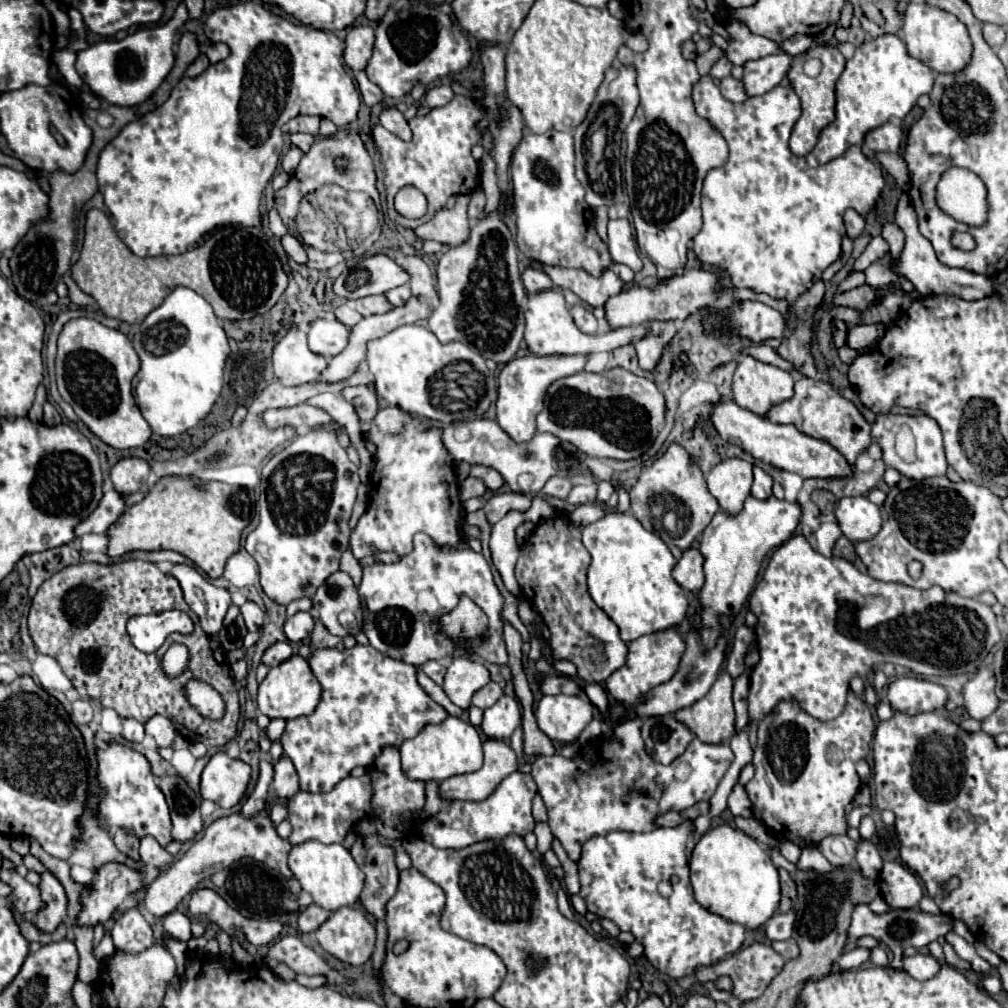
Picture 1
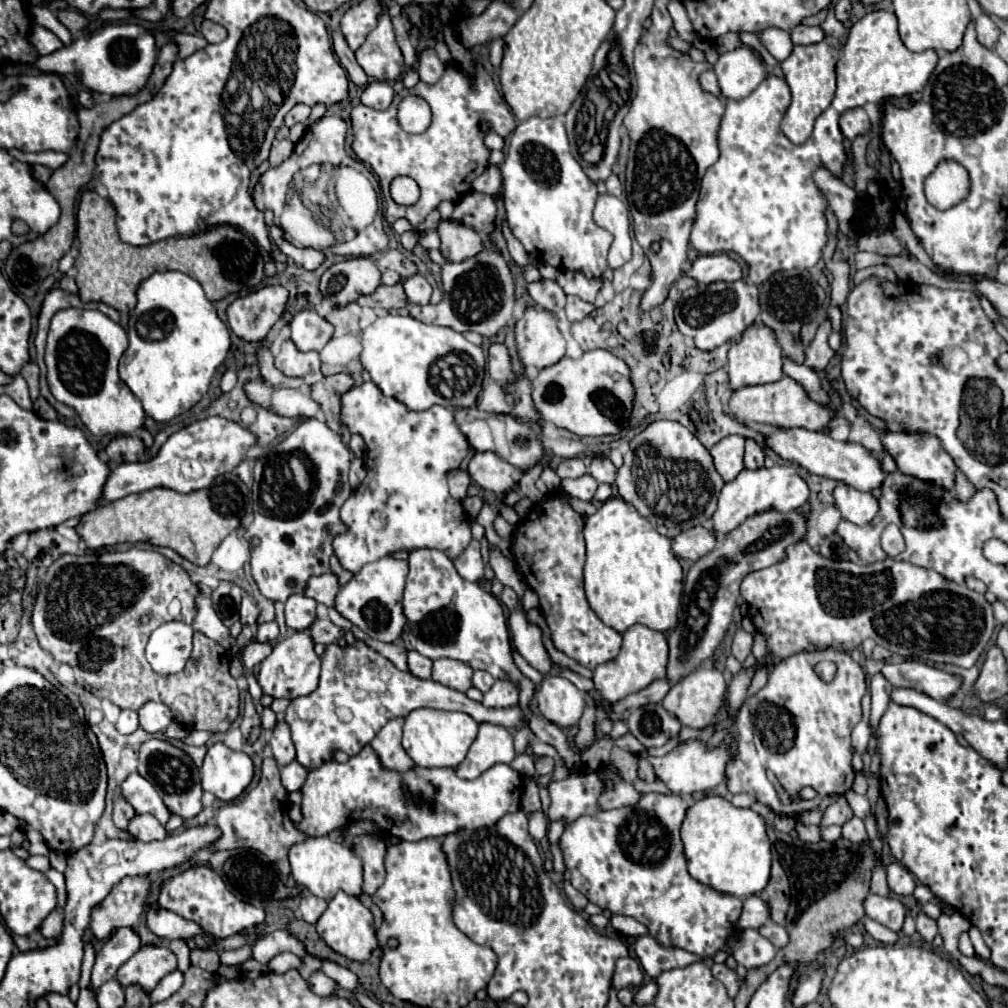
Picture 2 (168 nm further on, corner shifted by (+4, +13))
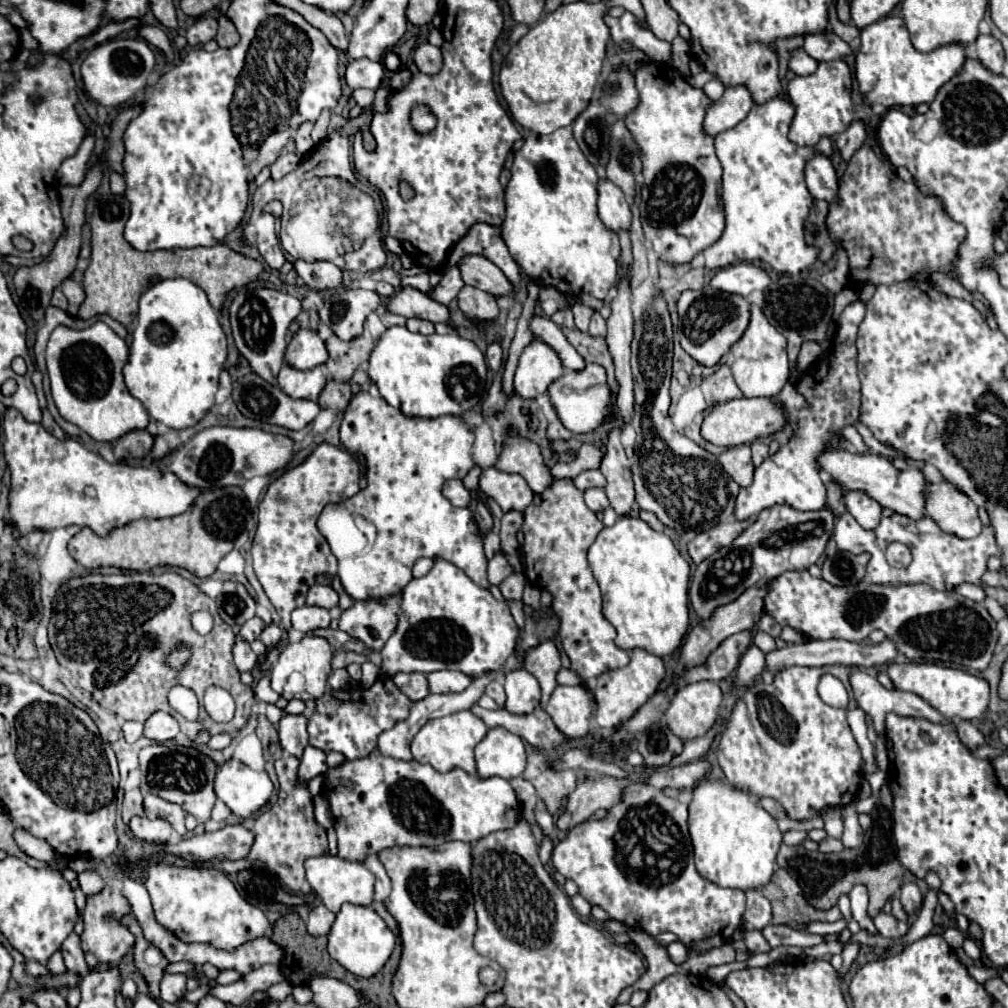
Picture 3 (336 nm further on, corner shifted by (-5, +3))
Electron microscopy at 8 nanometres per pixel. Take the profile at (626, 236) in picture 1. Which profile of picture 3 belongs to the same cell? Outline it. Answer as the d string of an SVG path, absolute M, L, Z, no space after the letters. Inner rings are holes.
M599 179L597 183L597 209L605 227L613 231L631 227L631 209L623 197L623 191L609 179Z

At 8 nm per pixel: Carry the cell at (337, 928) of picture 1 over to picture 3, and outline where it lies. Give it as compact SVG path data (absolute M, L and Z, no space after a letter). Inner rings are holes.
M345 903L341 907L329 933L329 955L339 965L343 965L353 975L373 977L387 963L393 947L395 947L395 935L371 907L361 907L353 903Z

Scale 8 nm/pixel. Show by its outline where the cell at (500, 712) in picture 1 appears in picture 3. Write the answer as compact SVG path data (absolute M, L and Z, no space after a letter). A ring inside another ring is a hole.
M517 669L505 677L505 693L507 693L505 709L515 715L531 713L541 699L539 683L527 669Z

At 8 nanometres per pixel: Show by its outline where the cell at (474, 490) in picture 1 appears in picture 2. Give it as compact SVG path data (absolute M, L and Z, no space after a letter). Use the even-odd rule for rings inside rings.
M454 469L448 473L448 485L450 485L450 495L454 499L464 499L466 497L466 489L470 485L470 475L468 471L462 471L462 469Z

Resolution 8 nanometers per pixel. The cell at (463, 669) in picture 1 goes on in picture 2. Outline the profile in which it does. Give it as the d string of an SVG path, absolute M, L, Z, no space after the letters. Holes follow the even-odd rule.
M436 659L432 679L440 685L466 693L472 687L472 667L454 659Z

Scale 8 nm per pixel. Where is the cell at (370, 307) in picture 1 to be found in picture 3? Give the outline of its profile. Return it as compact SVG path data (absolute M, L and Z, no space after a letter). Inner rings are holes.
M405 287L395 297L391 297L387 309L403 317L419 317L431 323L451 323L451 313L447 305L433 301L429 295L423 295L411 287Z

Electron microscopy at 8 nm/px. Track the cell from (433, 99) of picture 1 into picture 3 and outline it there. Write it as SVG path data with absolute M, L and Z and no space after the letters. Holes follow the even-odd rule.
M421 43L421 45L417 45L413 59L415 59L415 65L419 67L419 71L429 73L429 75L437 73L437 71L441 69L441 65L443 65L441 49L439 49L439 47L433 47L431 43Z

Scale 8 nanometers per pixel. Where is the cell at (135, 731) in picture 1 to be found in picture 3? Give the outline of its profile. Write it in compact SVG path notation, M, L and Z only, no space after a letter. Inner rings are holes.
M125 721L123 723L123 735L129 743L135 743L143 735L143 723L137 721Z

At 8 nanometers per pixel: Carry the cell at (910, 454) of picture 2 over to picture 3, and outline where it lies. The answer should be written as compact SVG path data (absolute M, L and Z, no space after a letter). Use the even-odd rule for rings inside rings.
M929 483L927 489L927 515L941 527L941 531L959 539L977 537L983 529L977 505L965 497L951 483Z

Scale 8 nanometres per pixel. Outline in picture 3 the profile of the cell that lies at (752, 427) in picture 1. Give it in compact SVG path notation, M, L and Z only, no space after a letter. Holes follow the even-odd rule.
M831 449L819 457L819 467L827 471L835 481L839 481L845 489L859 489L867 491L875 501L883 507L901 513L909 519L923 519L925 513L925 499L927 499L927 479L919 469L905 469L897 471L893 463L879 455L859 455L849 453L845 449Z

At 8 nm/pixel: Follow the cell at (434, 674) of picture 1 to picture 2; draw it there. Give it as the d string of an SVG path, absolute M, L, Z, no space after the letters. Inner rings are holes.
M418 651L408 653L408 667L410 667L410 673L420 679L430 679L432 675L432 659L420 655Z

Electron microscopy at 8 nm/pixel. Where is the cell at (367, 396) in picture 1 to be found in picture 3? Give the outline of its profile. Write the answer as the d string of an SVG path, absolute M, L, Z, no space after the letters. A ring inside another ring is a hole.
M327 381L321 397L319 397L319 405L325 407L335 407L335 409L345 409L351 401L351 385L349 383L341 383L341 381Z

